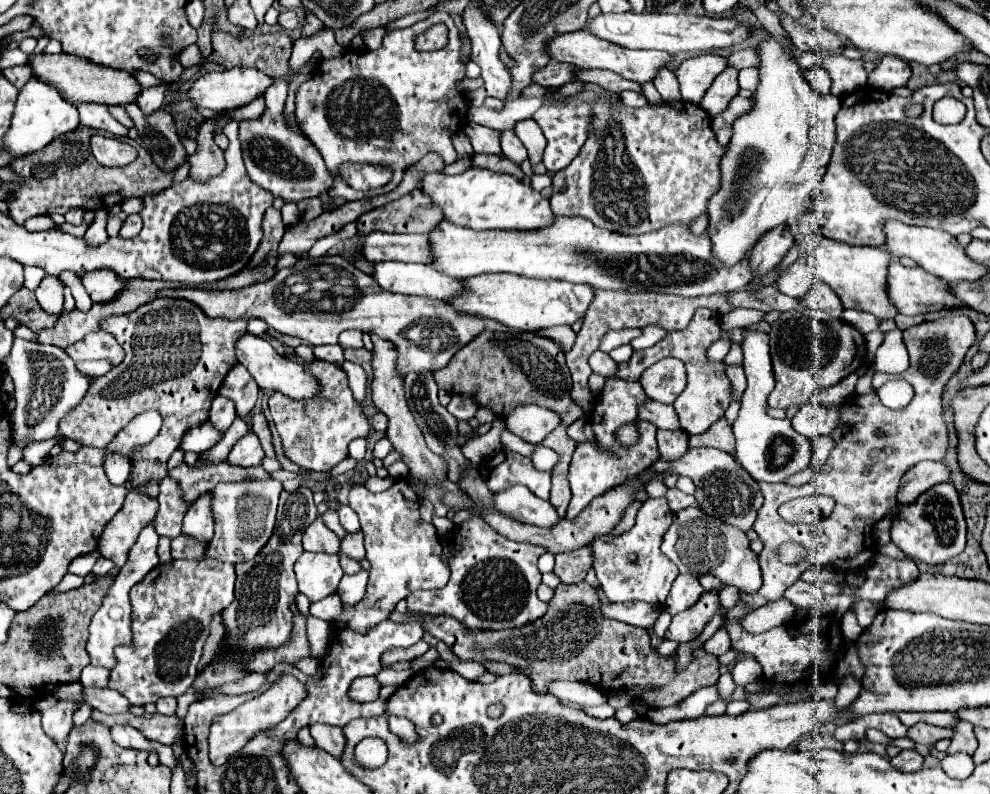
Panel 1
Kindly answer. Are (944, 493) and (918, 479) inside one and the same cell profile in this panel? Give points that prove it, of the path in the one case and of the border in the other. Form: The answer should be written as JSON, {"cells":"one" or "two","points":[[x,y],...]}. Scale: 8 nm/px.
{"cells":"two","points":[[897,508],[913,504],[929,488],[949,481]]}

